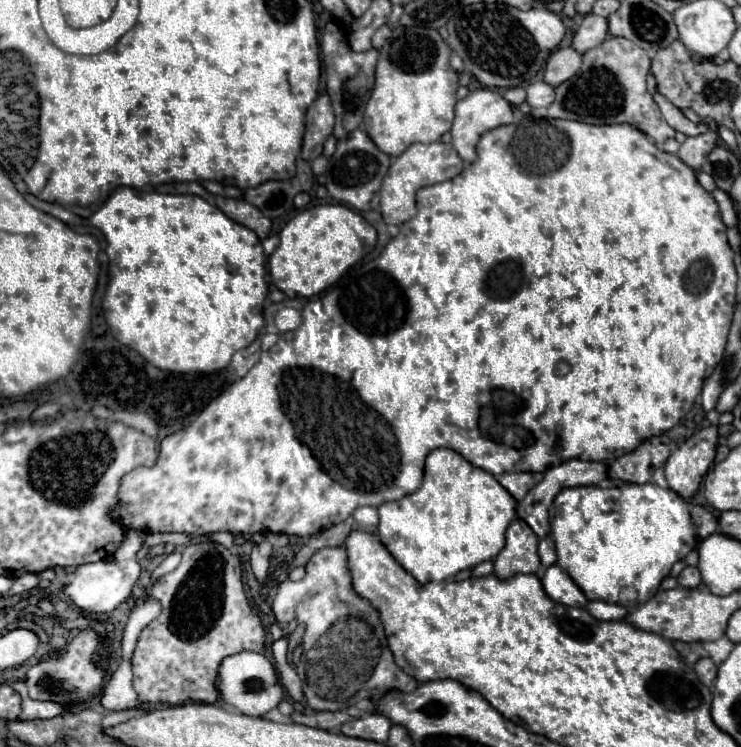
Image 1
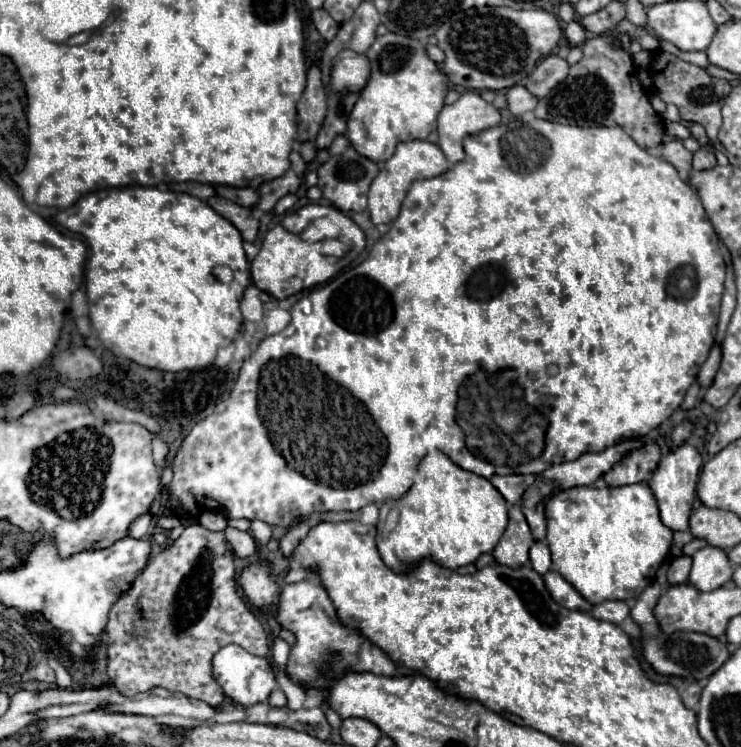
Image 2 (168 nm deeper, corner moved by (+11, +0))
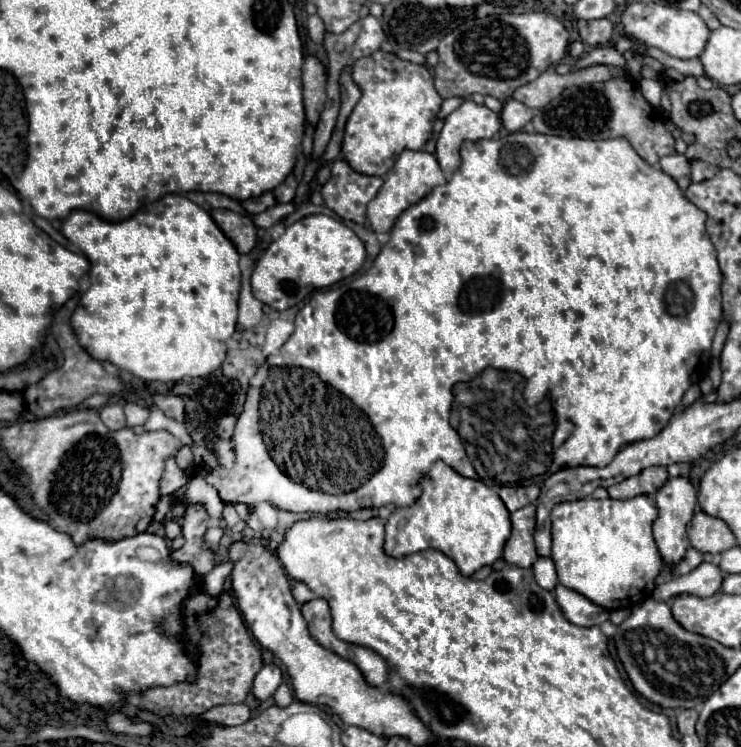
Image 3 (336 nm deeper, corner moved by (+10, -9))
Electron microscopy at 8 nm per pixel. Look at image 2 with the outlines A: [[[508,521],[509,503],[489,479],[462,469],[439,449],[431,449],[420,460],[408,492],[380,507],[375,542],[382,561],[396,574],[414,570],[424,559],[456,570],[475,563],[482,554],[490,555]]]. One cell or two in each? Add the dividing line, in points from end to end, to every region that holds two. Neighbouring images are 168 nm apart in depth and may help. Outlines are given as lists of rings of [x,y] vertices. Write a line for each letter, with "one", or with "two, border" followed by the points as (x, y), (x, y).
A: one

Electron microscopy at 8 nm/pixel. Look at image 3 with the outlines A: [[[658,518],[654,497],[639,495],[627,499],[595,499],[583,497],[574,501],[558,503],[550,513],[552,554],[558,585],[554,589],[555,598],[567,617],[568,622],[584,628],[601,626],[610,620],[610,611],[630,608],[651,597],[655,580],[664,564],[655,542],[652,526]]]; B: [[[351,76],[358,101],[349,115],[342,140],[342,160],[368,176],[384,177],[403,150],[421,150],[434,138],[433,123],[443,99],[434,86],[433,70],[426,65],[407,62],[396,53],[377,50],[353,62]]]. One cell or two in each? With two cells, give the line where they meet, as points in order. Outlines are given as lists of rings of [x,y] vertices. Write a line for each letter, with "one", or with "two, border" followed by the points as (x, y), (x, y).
A: two, border (558, 583), (582, 593), (592, 601), (603, 605), (609, 611)
B: one

